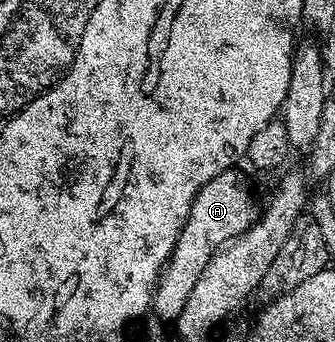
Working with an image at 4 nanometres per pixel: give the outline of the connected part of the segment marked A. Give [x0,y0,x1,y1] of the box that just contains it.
[151,169,258,321]

